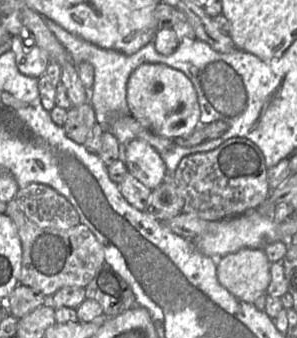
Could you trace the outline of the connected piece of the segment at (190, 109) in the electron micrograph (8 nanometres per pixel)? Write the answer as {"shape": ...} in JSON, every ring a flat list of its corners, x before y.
{"shape":[[143,63,127,82,127,103,131,115,156,135,175,139,190,135,199,127,201,109,191,80,180,70,165,64]]}

